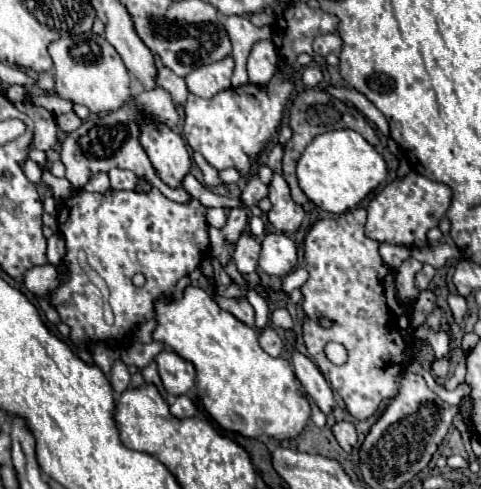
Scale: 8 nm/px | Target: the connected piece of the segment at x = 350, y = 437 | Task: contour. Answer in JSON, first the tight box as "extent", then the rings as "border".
{"extent":[331,422,357,452],"border":[[[337,422],[331,430],[333,430],[337,442],[341,444],[341,448],[343,448],[345,452],[351,452],[353,446],[357,444],[357,432],[355,432],[355,426],[353,426],[351,422]]]}

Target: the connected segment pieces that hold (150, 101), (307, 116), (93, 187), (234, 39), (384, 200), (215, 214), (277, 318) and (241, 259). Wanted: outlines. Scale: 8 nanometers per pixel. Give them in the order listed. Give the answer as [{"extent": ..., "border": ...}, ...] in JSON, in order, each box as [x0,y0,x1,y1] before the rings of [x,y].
[{"extent":[61,88,191,204],"border":[[[163,88],[141,92],[135,98],[131,98],[125,106],[121,106],[119,110],[107,112],[103,116],[89,116],[77,130],[69,132],[65,136],[65,140],[61,142],[61,162],[67,168],[67,180],[75,188],[83,188],[99,172],[109,172],[111,168],[127,168],[127,170],[135,172],[139,178],[147,180],[165,198],[169,198],[173,202],[181,202],[181,204],[189,202],[191,200],[189,192],[185,192],[183,188],[173,190],[173,188],[165,186],[161,182],[161,178],[153,172],[153,166],[151,166],[143,146],[139,144],[139,122],[145,118],[167,124],[169,128],[177,126],[179,114],[177,114],[175,104],[171,102],[169,92],[165,92]]]},{"extent":[283,88,379,204],"border":[[[307,88],[303,92],[297,94],[297,98],[293,100],[291,108],[289,108],[289,126],[293,130],[293,136],[291,140],[285,144],[285,156],[283,156],[283,178],[285,182],[289,184],[291,188],[291,198],[297,202],[297,204],[305,204],[307,198],[303,194],[303,190],[299,188],[297,184],[297,176],[295,176],[295,166],[297,166],[297,158],[301,158],[301,154],[305,152],[305,146],[319,134],[325,134],[325,132],[331,132],[331,130],[339,130],[339,128],[351,128],[351,130],[357,130],[369,144],[377,146],[379,144],[379,134],[377,130],[367,122],[367,118],[351,104],[345,104],[337,98],[333,98],[327,90],[321,90],[321,88]]]},{"extent":[85,174,109,192],"border":[[[101,174],[101,178],[97,178],[97,180],[91,180],[87,186],[85,186],[85,190],[87,192],[105,192],[109,188],[109,178],[107,178],[107,174]]]},{"extent":[225,16,271,88],"border":[[[229,16],[225,20],[225,30],[231,38],[233,58],[235,58],[235,72],[233,72],[231,84],[237,88],[237,86],[243,86],[243,84],[249,82],[245,62],[247,62],[247,56],[249,56],[253,44],[259,42],[259,40],[269,40],[271,28],[267,28],[267,26],[257,28],[245,16]]]},{"extent":[365,172,451,248],"border":[[[409,172],[403,180],[393,180],[387,184],[367,206],[367,226],[365,234],[377,242],[399,244],[407,248],[419,248],[427,244],[427,230],[439,226],[439,220],[447,214],[451,202],[451,190],[445,184],[433,182],[417,172]]]},{"extent":[205,208,227,228],"border":[[[209,208],[205,216],[207,216],[207,222],[211,226],[215,226],[215,228],[223,228],[225,226],[227,216],[225,216],[225,210],[221,210],[221,208]]]},{"extent":[271,308,295,330],"border":[[[276,308],[272,313],[271,319],[275,326],[285,330],[293,329],[295,326],[293,318],[285,308]]]},{"extent":[235,234,261,274],"border":[[[243,234],[237,240],[237,246],[235,246],[235,266],[239,268],[241,274],[253,274],[257,270],[259,252],[261,252],[261,244],[251,234]]]}]

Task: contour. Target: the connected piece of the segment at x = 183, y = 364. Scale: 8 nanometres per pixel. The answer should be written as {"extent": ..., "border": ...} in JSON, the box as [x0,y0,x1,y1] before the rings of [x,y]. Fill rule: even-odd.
{"extent":[155,350,195,396],"border":[[[163,350],[155,358],[155,362],[159,366],[159,376],[163,380],[163,386],[165,386],[167,394],[181,396],[181,394],[187,394],[193,388],[195,368],[189,360],[181,358],[173,350]]]}

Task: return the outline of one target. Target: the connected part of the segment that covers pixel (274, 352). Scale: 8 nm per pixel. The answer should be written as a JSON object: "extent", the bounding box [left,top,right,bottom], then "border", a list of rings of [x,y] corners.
{"extent":[259,326,285,356],"border":[[[267,326],[267,328],[261,330],[261,334],[259,334],[259,344],[261,344],[261,348],[263,348],[267,354],[271,354],[271,356],[281,356],[283,350],[285,350],[283,340],[281,340],[281,336],[277,334],[277,330],[275,330],[273,326]]]}

